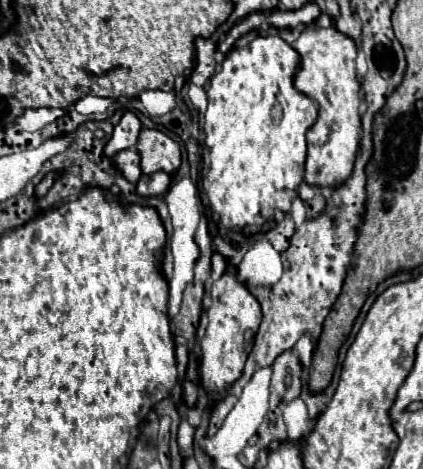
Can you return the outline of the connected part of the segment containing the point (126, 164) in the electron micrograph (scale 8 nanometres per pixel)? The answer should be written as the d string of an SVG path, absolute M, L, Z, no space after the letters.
M129 148L129 150L123 150L119 152L115 158L113 158L115 166L123 172L123 176L129 180L129 182L137 182L141 178L141 156L137 150Z

